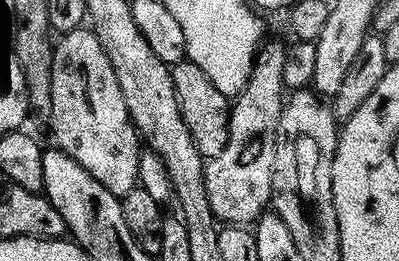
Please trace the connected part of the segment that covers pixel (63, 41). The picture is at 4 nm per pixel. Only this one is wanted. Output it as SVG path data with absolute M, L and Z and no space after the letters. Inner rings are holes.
M88 28L71 30L55 43L52 51L52 130L56 133L55 145L68 154L102 188L106 188L114 197L123 199L140 186L140 156L142 153L142 138L138 133L131 114L123 99L122 88L119 87L118 76L110 60L103 51L93 31Z

